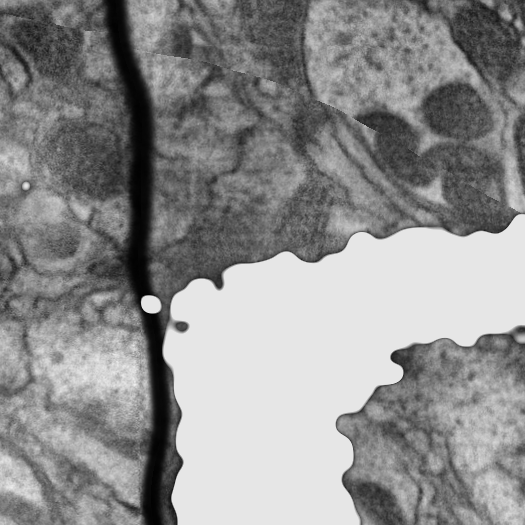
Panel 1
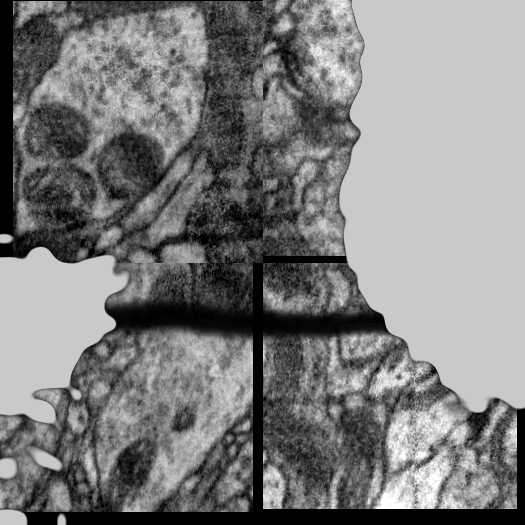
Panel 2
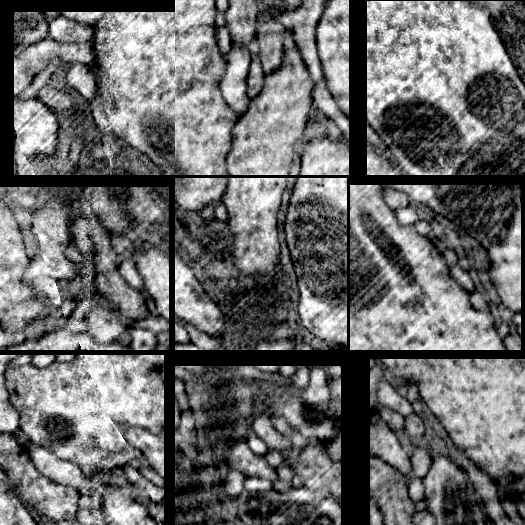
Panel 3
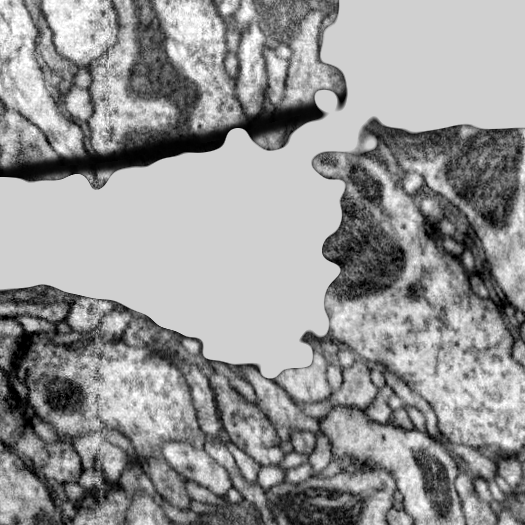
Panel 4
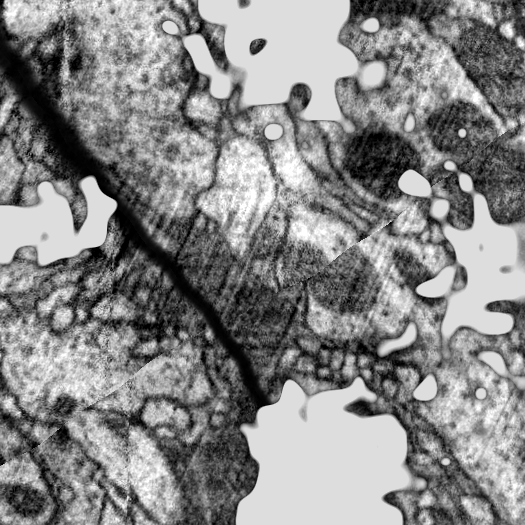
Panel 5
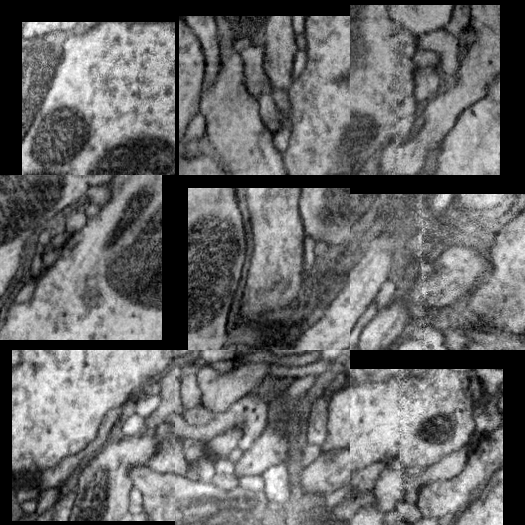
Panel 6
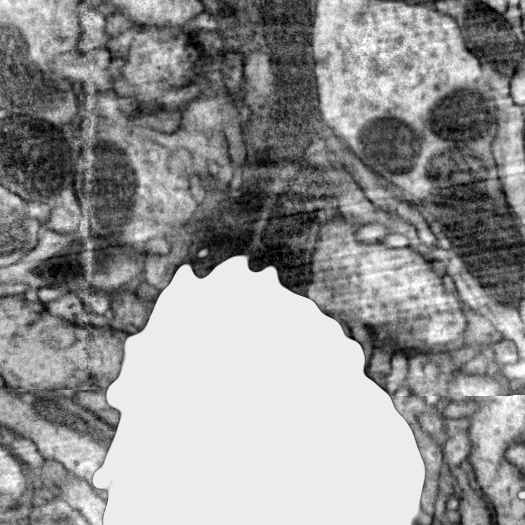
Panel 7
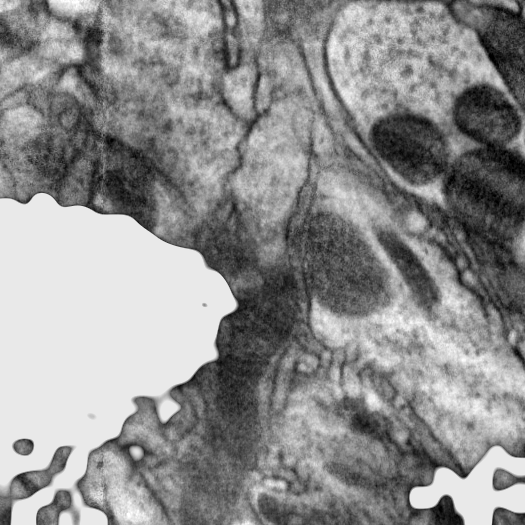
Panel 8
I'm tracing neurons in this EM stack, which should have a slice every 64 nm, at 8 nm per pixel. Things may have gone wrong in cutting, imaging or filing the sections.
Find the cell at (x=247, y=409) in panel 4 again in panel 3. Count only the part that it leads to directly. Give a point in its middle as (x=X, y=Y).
(x=240, y=457)

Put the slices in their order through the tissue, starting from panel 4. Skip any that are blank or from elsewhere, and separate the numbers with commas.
4, 6, 3, 8, 5, 1, 2, 7

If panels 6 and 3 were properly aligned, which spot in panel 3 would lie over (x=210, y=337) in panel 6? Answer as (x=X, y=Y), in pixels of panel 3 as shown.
(x=316, y=312)

